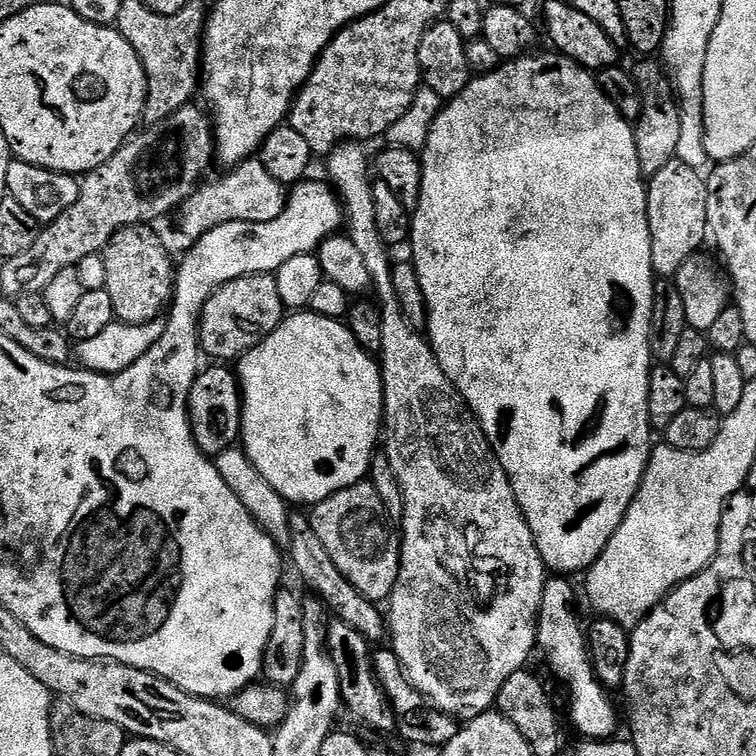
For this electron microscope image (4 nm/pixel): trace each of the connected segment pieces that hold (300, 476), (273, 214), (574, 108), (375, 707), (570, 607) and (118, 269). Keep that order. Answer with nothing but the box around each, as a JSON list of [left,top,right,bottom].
[[240,310,384,506],[180,158,289,242],[410,50,656,574],[327,618,395,733],[538,578,616,742],[102,224,174,324]]

